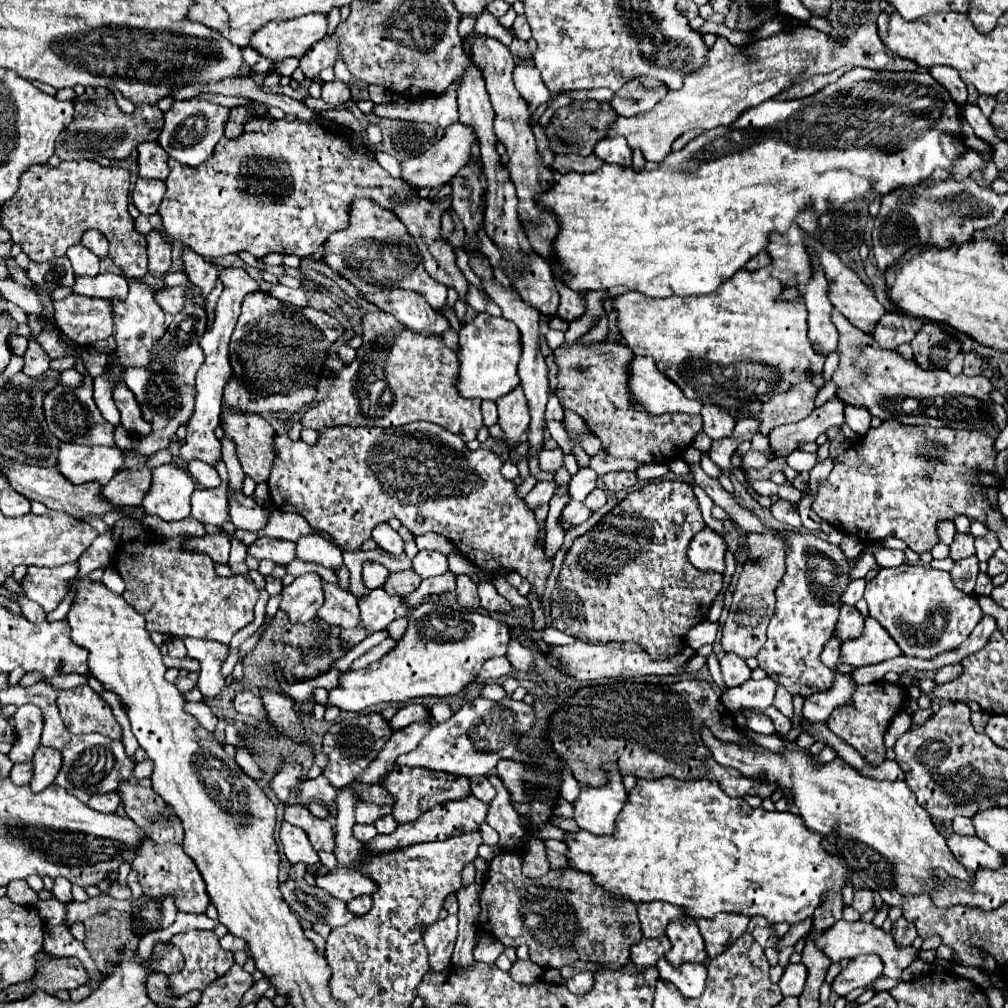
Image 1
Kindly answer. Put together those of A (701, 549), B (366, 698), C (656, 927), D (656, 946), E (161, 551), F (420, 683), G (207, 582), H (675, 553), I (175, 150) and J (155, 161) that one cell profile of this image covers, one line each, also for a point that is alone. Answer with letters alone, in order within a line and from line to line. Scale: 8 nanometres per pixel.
A
B F
C
D
E G
H
I
J

